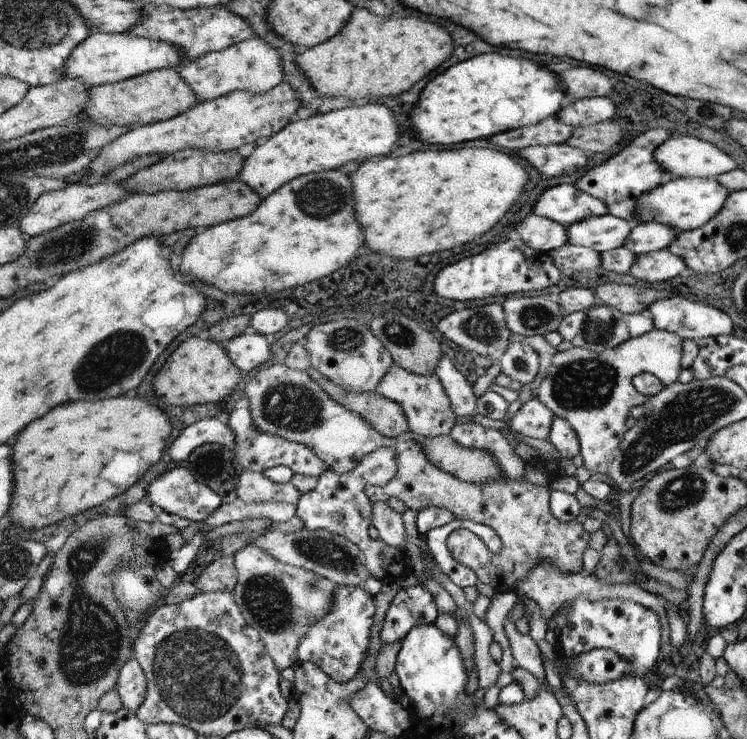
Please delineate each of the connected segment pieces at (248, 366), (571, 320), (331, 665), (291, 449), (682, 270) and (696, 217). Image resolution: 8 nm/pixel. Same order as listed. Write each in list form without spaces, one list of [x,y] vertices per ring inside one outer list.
[[[253,331],[244,332],[222,344],[228,358],[243,373],[250,372],[271,358],[268,340]]]
[[[597,304],[583,311],[564,315],[556,331],[562,336],[565,346],[582,347],[598,352],[605,347],[618,346],[621,342],[646,334],[652,329],[652,319],[646,313],[624,314],[617,308]]]
[[[337,585],[331,613],[311,626],[298,645],[298,661],[315,662],[332,680],[344,685],[352,680],[366,658],[374,616],[374,597],[357,586]]]
[[[250,406],[244,409],[234,409],[230,414],[227,425],[234,434],[235,459],[237,463],[246,471],[263,473],[266,469],[285,466],[293,473],[302,473],[313,477],[319,477],[329,466],[318,458],[308,446],[295,443],[285,438],[268,434],[258,430],[253,424]]]
[[[668,249],[637,255],[628,274],[644,282],[664,282],[674,276],[688,274],[686,263]]]
[[[674,177],[639,196],[633,212],[635,224],[657,222],[672,227],[678,233],[704,226],[724,206],[730,193],[714,179]]]

